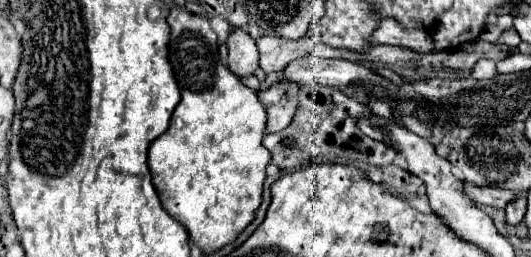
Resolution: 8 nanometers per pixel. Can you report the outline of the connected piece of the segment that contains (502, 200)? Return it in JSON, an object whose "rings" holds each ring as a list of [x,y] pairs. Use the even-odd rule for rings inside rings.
{"rings":[[[470,182],[464,184],[464,194],[476,204],[488,204],[494,208],[504,208],[514,198],[514,192],[510,192],[510,190],[482,188],[482,186],[474,186]]]}

